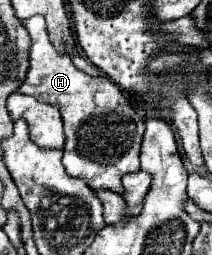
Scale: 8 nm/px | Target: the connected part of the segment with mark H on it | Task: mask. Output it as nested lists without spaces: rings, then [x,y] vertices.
[[[44,16],[22,20],[32,38],[30,68],[22,86],[22,94],[30,94],[42,102],[58,106],[64,120],[64,168],[68,176],[84,180],[94,192],[110,190],[124,194],[122,176],[140,170],[140,144],[144,136],[144,120],[130,106],[120,86],[110,78],[94,78],[80,72],[66,54],[60,54],[48,40]]]

